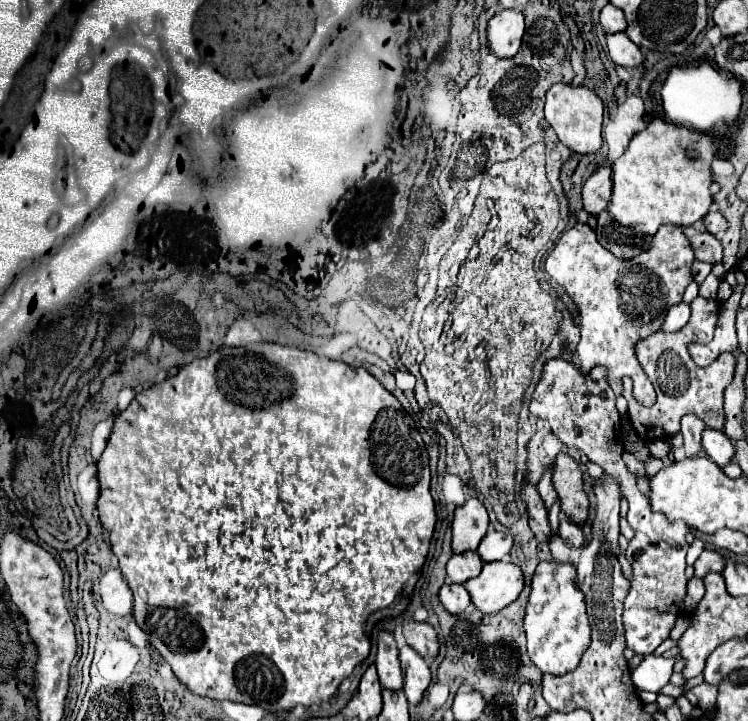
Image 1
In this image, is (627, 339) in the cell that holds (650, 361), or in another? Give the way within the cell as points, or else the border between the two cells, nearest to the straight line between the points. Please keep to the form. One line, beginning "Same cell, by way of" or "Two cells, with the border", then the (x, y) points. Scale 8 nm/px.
Two cells, with the border (654, 389), (654, 385), (650, 382), (650, 378), (643, 371), (637, 359), (636, 346), (642, 340), (648, 339), (659, 331)

